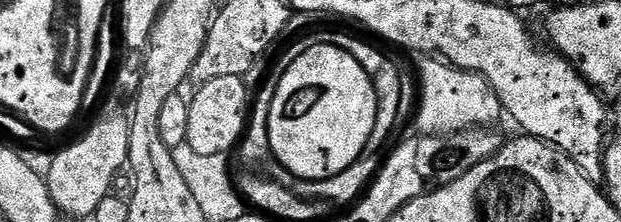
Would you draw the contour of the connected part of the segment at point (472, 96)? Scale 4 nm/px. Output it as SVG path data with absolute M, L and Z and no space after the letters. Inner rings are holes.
M438 63L419 77L423 98L417 101L419 125L424 134L460 133L466 129L491 127L498 117L504 116L503 104L497 99L493 87L479 73L466 73L454 65Z

